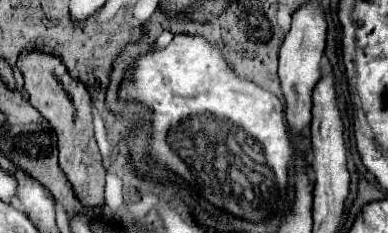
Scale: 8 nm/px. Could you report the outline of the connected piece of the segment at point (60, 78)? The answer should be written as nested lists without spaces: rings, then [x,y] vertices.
[[[37,50],[25,52],[17,60],[17,68],[23,74],[29,102],[43,114],[43,118],[51,124],[51,128],[57,134],[59,166],[67,174],[67,180],[73,186],[75,196],[81,200],[85,208],[103,206],[105,204],[105,198],[103,198],[105,170],[103,170],[101,156],[93,138],[91,106],[89,106],[89,94],[85,86],[67,72],[67,66],[55,54],[37,52]]]

